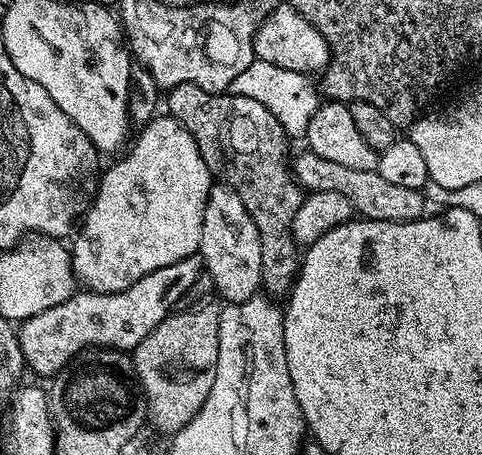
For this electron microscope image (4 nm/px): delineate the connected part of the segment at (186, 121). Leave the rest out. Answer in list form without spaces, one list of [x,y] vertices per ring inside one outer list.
[[[194,83],[175,85],[168,88],[166,95],[169,96],[166,99],[164,96],[164,110],[177,119],[183,129],[191,135],[203,161],[209,167],[210,176],[222,175],[225,178],[222,180],[232,187],[235,193],[239,193],[247,213],[255,221],[261,234],[261,282],[270,296],[277,297],[281,290],[282,294],[290,286],[291,280],[299,270],[298,256],[293,256],[295,244],[291,228],[303,198],[302,188],[294,182],[287,170],[287,159],[285,163],[285,154],[288,153],[289,147],[285,144],[287,136],[284,130],[268,109],[249,97],[205,91]]]

